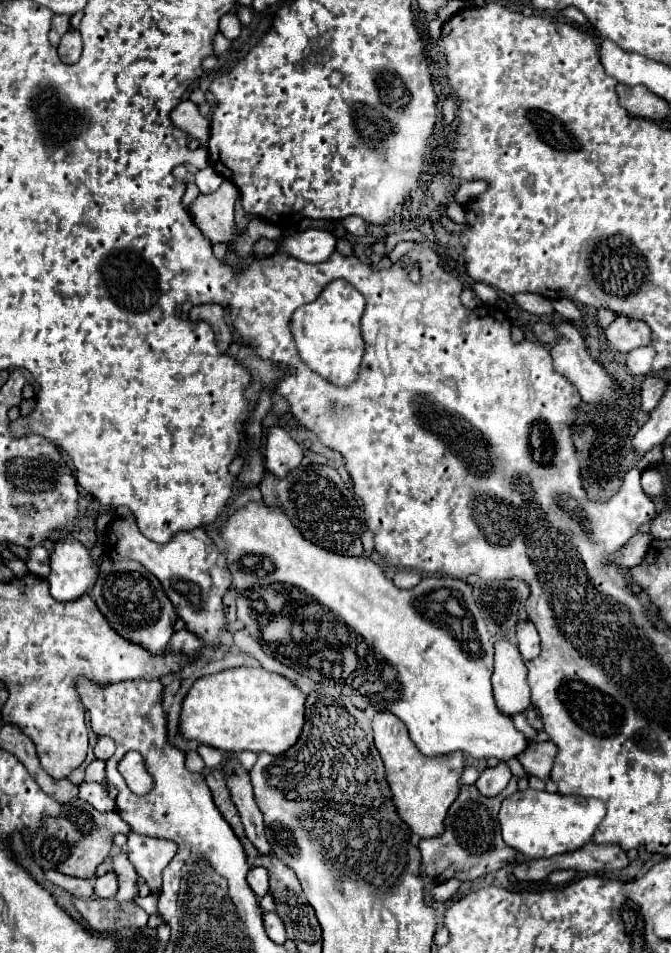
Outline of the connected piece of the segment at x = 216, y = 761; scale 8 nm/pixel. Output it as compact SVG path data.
M200 745L200 747L198 747L198 755L204 759L204 763L206 763L206 767L208 767L208 769L218 767L218 765L220 765L220 761L222 761L222 753L220 753L218 749L208 747L208 745Z

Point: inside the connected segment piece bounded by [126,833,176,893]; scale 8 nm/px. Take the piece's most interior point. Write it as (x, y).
(149, 855)

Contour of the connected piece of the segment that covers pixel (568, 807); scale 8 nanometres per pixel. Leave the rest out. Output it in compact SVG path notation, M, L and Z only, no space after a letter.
M536 789L518 791L502 801L498 821L502 827L504 843L520 851L528 859L554 857L576 851L592 841L592 835L606 815L606 805L600 799L566 797Z

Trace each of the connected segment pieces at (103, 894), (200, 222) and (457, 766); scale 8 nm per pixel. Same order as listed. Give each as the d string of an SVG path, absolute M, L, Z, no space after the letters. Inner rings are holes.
M110 871L110 873L106 873L106 875L102 875L102 877L96 879L96 885L94 885L96 897L100 897L100 899L110 899L110 897L116 895L116 891L118 891L116 873Z
M222 183L214 193L198 195L198 199L190 207L190 215L192 215L194 223L196 223L196 227L202 231L202 235L206 239L210 239L212 245L224 243L238 255L240 261L248 261L252 257L252 247L254 247L254 243L258 239L262 239L262 237L266 237L266 239L280 239L282 231L280 231L280 227L276 227L276 225L272 225L272 223L268 223L268 221L264 221L260 217L254 217L248 223L246 231L240 231L236 227L236 223L234 223L234 203L236 203L238 197L240 197L238 189L232 183Z
M378 711L374 715L372 729L374 729L374 745L388 769L386 781L390 783L394 805L400 817L420 837L440 835L444 829L442 823L448 813L448 807L454 803L460 789L460 775L466 767L464 755L460 755L460 751L454 751L452 755L442 755L442 757L420 755L404 723L400 723L400 719L396 719L396 715L388 711Z

